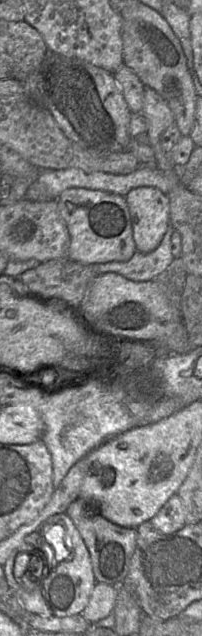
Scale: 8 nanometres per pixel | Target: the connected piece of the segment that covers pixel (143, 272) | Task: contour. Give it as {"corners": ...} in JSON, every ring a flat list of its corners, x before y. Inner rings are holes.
{"corners":[[170,223,161,243,150,253,135,251,128,261,90,265,94,266,97,274,116,273,135,282,153,280,174,259,171,251,171,236,174,231,175,228]]}

